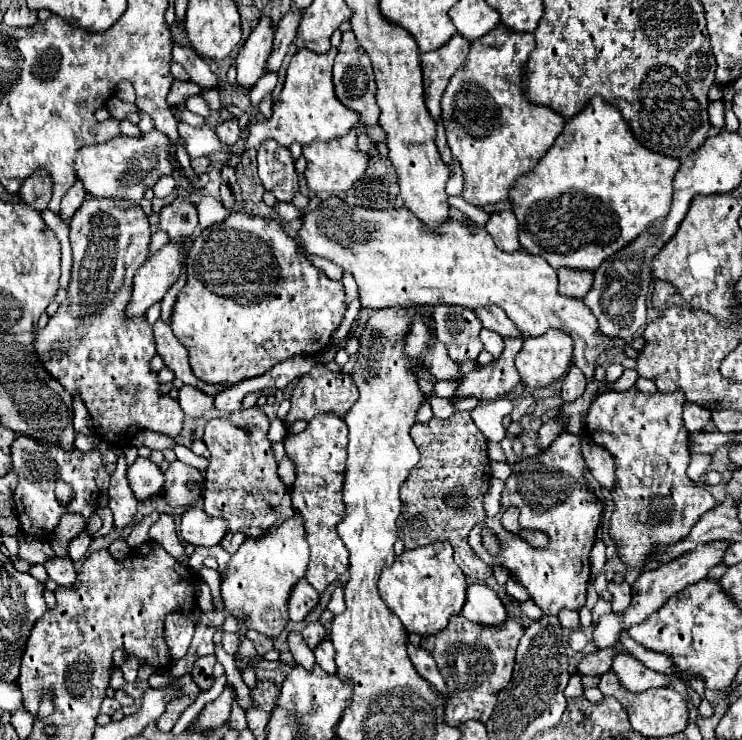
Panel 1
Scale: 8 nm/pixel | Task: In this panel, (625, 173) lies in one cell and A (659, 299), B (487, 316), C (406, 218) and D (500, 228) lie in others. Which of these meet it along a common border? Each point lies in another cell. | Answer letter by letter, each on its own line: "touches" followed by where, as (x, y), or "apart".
A: apart
B: apart
C: touches (540, 255)
D: touches (518, 228)

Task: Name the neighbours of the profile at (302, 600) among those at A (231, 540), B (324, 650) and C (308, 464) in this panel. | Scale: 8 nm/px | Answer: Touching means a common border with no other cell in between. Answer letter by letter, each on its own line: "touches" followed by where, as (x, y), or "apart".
A: apart
B: apart
C: touches (311, 584)

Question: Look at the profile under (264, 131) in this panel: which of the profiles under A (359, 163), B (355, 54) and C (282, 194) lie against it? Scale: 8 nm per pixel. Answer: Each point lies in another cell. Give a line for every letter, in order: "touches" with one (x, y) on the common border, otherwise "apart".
A: touches (328, 140)
B: touches (336, 95)
C: touches (274, 140)

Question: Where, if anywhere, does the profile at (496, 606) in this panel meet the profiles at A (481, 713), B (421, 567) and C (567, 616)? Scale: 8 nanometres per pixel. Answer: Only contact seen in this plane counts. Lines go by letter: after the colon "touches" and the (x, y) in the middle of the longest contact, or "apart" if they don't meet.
A: touches (483, 624)
B: touches (465, 598)
C: apart

